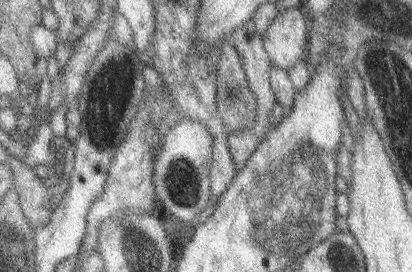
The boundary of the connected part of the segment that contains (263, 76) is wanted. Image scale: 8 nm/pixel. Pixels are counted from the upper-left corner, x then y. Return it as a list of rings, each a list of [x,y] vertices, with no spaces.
[[[250,18],[241,24],[241,26],[234,28],[232,34],[227,38],[227,45],[233,47],[239,55],[246,83],[252,92],[253,98],[256,100],[256,121],[251,131],[255,137],[261,138],[263,134],[267,132],[265,128],[268,126],[267,119],[269,117],[269,109],[276,100],[270,89],[270,62],[266,52],[263,50],[261,35],[255,32],[255,25]]]

